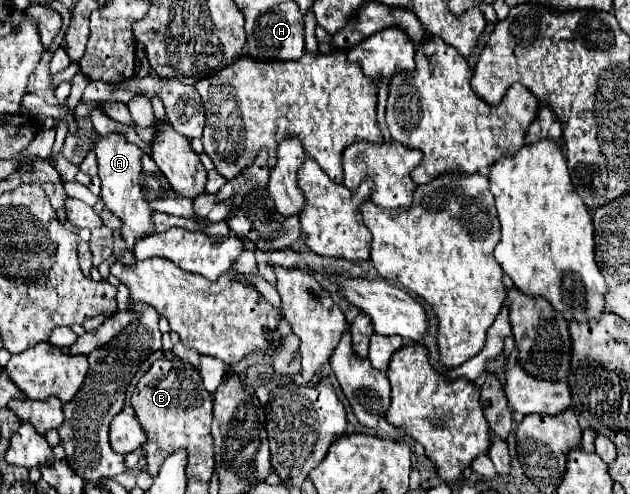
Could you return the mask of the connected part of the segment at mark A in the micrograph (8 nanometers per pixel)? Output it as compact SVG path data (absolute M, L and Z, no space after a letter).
M111 132L111 134L97 134L95 142L93 142L93 150L97 154L97 162L99 162L99 178L101 178L101 198L105 202L105 206L115 212L121 220L123 220L123 228L121 234L127 242L127 248L131 250L135 240L147 236L153 232L153 222L151 222L151 206L145 202L141 186L139 186L139 174L141 174L141 156L145 156L145 152L129 142L125 138L123 132Z

